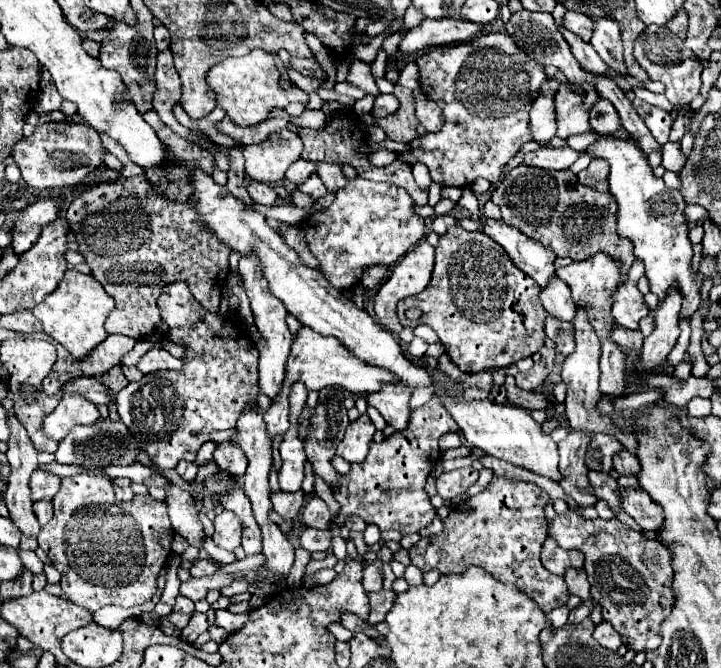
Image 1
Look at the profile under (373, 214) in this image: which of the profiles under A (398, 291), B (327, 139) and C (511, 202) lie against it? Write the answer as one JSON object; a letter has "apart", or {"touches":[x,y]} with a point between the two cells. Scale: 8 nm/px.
{"A":{"touches":[406,253]},"B":{"touches":[390,184]},"C":"apart"}

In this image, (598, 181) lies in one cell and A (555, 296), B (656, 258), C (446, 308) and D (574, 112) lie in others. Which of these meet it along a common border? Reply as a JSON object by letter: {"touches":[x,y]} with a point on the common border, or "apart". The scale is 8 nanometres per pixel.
{"A":"apart","B":{"touches":[607,165]},"C":"apart","D":"apart"}

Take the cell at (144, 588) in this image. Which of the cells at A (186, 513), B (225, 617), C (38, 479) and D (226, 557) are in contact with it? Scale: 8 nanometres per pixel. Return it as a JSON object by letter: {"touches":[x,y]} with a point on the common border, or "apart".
{"A":{"touches":[169,516]},"B":"apart","C":{"touches":[58,489]},"D":"apart"}

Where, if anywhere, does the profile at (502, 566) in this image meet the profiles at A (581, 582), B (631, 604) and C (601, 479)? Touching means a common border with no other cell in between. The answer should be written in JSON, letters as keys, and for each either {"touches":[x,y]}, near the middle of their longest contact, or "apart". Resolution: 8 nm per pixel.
{"A":{"touches":[566,585]},"B":{"touches":[547,527]},"C":"apart"}

